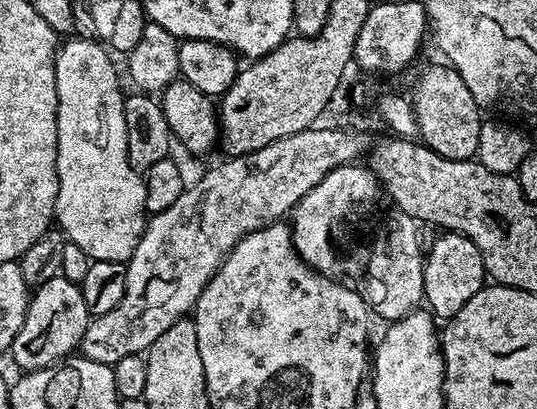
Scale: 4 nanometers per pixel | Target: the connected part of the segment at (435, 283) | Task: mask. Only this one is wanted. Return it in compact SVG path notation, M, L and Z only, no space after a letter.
M444 232L426 250L424 259L424 302L427 309L437 319L447 320L454 317L479 290L486 285L482 252L464 234Z

